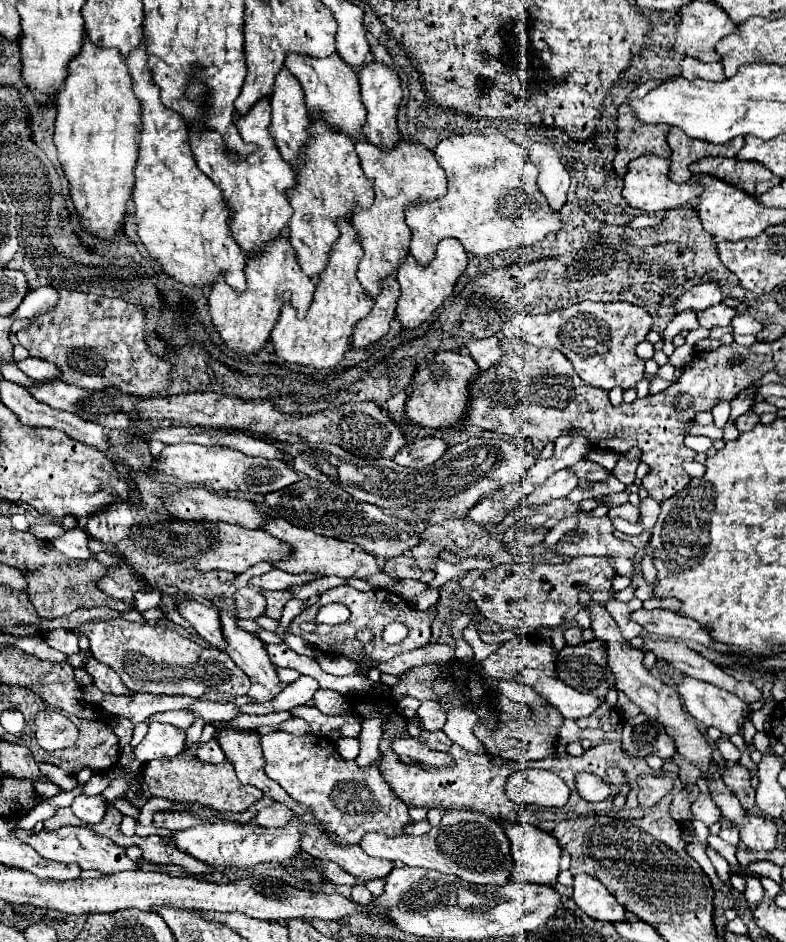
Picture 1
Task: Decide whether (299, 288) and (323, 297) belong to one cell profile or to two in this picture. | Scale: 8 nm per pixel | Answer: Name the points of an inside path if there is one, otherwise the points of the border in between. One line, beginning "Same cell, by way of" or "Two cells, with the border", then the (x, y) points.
Two cells, with the border (271, 335), (284, 305), (283, 295), (285, 293), (291, 294), (291, 303), (297, 310), (297, 315), (299, 317), (306, 315), (316, 289), (314, 280)

